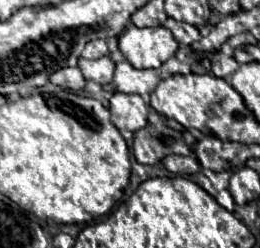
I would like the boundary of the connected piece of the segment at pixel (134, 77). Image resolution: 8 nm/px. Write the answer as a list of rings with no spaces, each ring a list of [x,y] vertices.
[[[171,59],[171,69],[161,67],[161,69],[133,69],[127,61],[121,61],[115,65],[115,75],[113,75],[113,85],[115,91],[121,93],[137,93],[145,95],[151,93],[157,85],[157,81],[173,75],[173,73],[189,73],[189,65]]]

